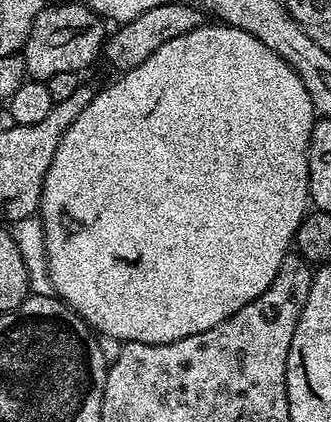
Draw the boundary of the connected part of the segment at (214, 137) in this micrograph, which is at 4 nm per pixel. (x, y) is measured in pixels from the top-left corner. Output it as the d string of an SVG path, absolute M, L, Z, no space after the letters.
M213 26L217 27L196 27L183 33L183 37L175 37L159 45L159 49L155 49L143 65L126 70L120 76L122 79L115 80L110 87L101 87L87 109L75 117L71 129L63 133L63 141L59 141L59 149L55 149L51 169L47 169L47 177L43 181L39 218L45 234L47 265L56 298L67 304L98 336L119 339L122 344L159 345L179 341L195 333L203 333L239 313L243 305L255 301L255 297L259 297L259 293L275 281L275 273L279 273L283 257L290 254L299 225L311 207L309 142L315 112L303 81L299 81L299 73L295 73L283 57L271 53L259 37L243 29Z

